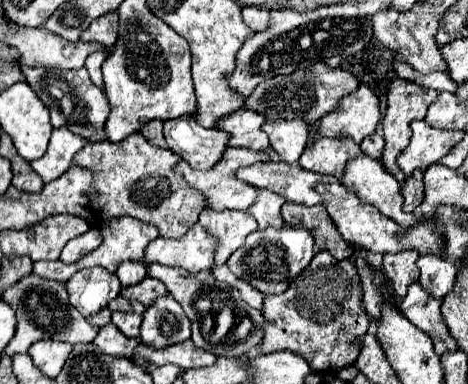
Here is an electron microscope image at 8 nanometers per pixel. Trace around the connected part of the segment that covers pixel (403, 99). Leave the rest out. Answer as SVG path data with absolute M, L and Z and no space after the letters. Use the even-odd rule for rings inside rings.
M394 77L392 83L390 83L390 89L388 89L388 109L386 109L386 115L384 115L384 121L382 121L382 127L384 127L384 141L386 141L386 149L384 149L384 155L382 155L382 163L384 163L384 167L386 167L400 183L404 181L404 173L398 169L396 157L402 153L402 149L408 145L408 141L410 141L410 137L412 137L410 123L416 121L416 119L424 119L424 117L426 117L426 109L436 101L436 97L438 97L436 91L424 89L422 85L418 85L418 83L414 83L414 81Z

